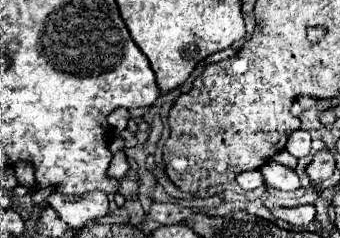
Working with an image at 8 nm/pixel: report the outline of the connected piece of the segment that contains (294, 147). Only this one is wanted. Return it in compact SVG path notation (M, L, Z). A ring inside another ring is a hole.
M298 129L294 133L290 134L288 139L288 145L286 145L286 151L292 153L294 157L300 159L309 155L311 150L311 137L309 133L304 129Z

